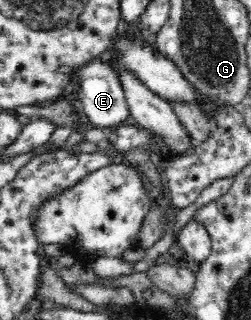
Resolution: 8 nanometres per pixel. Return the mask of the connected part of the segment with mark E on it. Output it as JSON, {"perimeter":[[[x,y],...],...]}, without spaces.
{"perimeter":[[[94,59],[76,72],[76,75],[79,75],[78,95],[83,104],[82,112],[86,115],[88,122],[96,128],[116,128],[129,124],[131,112],[116,69],[104,59]]]}

